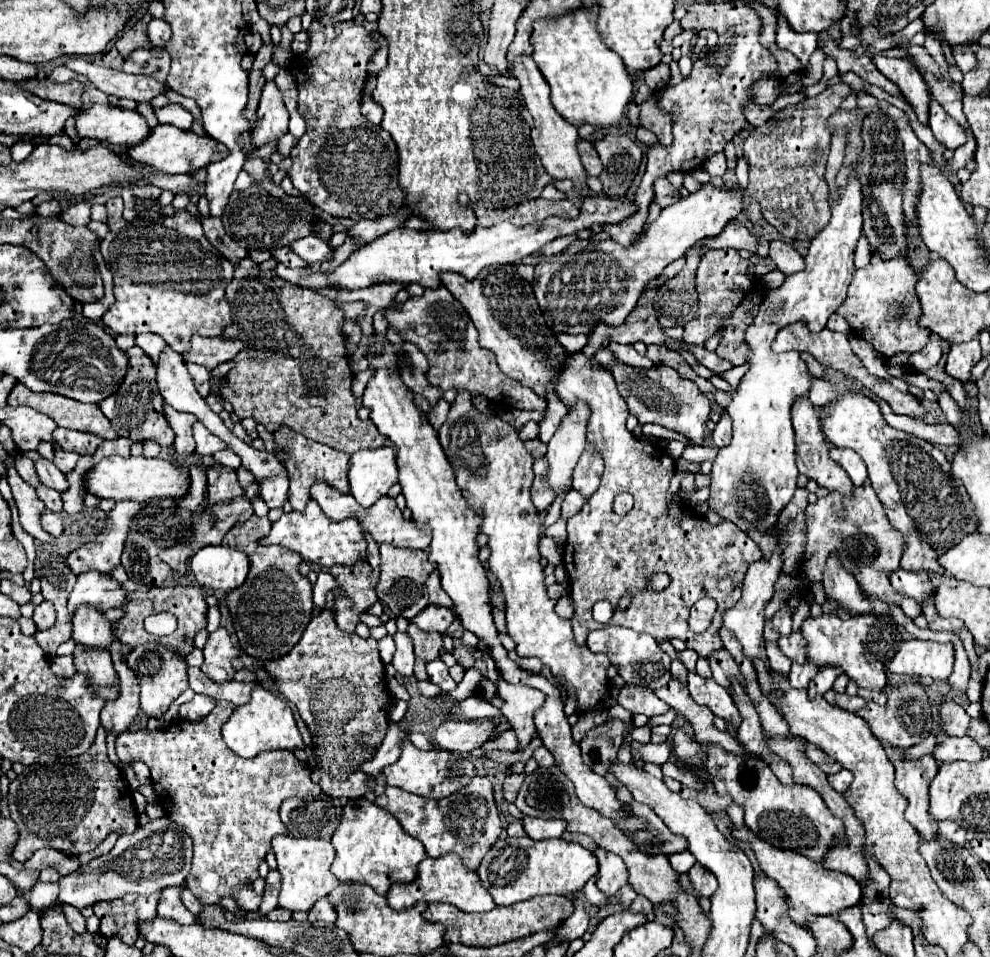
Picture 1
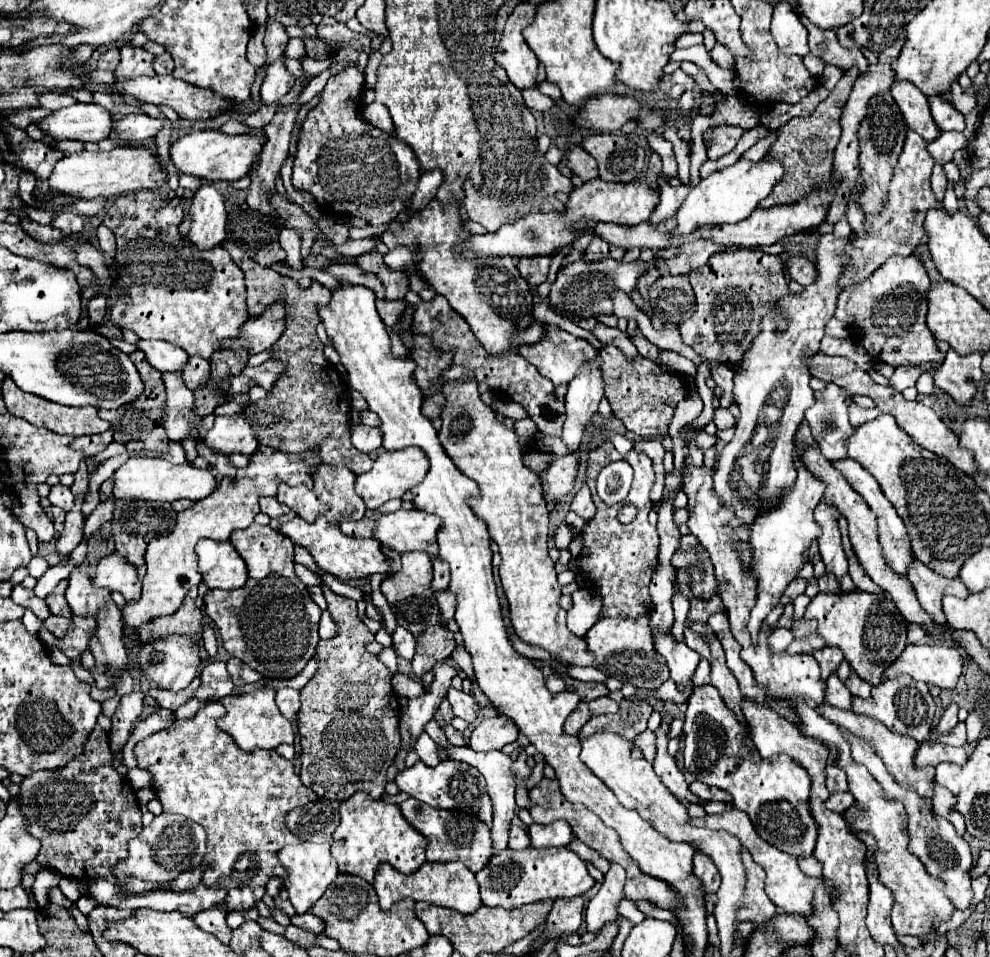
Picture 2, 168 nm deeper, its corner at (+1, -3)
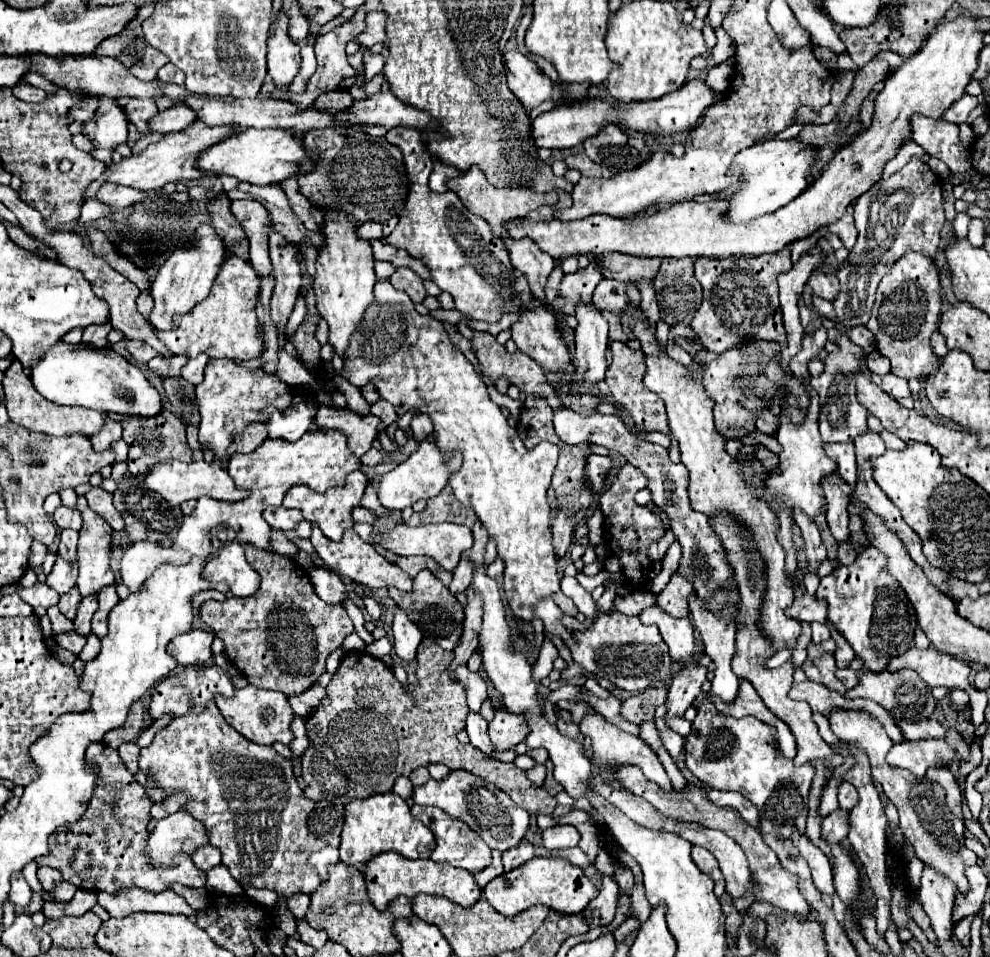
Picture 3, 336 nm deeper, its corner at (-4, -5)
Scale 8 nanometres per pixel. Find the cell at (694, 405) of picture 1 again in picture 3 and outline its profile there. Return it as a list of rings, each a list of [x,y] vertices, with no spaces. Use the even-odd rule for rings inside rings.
[[[609,341],[609,349],[613,353],[613,363],[607,369],[605,375],[605,383],[611,389],[611,395],[615,399],[615,403],[633,417],[635,425],[639,431],[649,433],[649,431],[659,431],[665,435],[671,435],[669,425],[667,425],[667,411],[663,405],[663,399],[659,395],[655,395],[653,391],[647,391],[647,387],[643,385],[643,375],[645,375],[645,363],[643,363],[643,351],[633,351],[629,349],[625,343],[621,341]]]

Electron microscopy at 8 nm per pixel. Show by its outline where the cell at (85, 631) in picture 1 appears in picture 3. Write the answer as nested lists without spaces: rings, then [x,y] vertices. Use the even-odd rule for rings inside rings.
[[[85,509],[81,517],[83,517],[83,529],[79,531],[77,587],[81,595],[95,595],[103,587],[115,583],[115,575],[111,571],[113,529],[93,509]]]

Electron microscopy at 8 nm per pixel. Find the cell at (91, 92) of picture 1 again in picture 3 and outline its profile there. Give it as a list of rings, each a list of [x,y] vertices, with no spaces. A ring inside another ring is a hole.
[[[19,81],[15,87],[13,87],[13,93],[17,99],[21,101],[31,101],[31,103],[41,103],[45,99],[45,91],[39,89],[39,87],[33,87],[29,85],[27,81]]]

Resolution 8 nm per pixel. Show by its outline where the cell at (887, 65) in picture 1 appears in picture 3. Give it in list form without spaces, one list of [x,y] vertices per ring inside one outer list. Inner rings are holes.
[[[913,115],[913,141],[921,145],[931,157],[941,159],[953,173],[963,173],[971,169],[969,149],[959,141],[959,127],[949,125],[943,119],[929,119],[923,115]]]

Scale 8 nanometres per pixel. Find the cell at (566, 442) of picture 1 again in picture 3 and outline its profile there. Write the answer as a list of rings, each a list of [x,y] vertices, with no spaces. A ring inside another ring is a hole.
[[[579,303],[575,309],[579,321],[575,329],[575,367],[585,367],[585,383],[593,387],[605,377],[605,351],[607,351],[607,319],[593,303]]]

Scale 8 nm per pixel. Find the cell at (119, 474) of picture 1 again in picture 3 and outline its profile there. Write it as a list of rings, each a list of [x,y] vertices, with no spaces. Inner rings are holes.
[[[169,461],[169,463],[159,463],[153,467],[153,471],[149,475],[141,477],[145,487],[149,487],[151,491],[159,493],[167,503],[171,505],[181,505],[189,499],[199,499],[203,495],[219,499],[219,501],[243,501],[249,491],[247,489],[239,489],[235,485],[235,481],[231,479],[231,475],[227,473],[227,467],[223,463],[205,463],[205,461],[195,461],[195,463],[183,463],[183,461]]]

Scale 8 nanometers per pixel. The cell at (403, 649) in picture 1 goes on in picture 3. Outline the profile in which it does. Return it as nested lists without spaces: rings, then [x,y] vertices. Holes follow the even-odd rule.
[[[397,607],[395,617],[393,617],[393,647],[395,647],[395,653],[405,661],[413,661],[417,645],[421,643],[421,639],[423,639],[423,635],[421,635],[419,627],[407,617],[407,613],[403,609]]]

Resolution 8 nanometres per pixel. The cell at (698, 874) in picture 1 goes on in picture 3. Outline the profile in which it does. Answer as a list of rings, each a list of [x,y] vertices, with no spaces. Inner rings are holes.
[[[697,845],[691,847],[691,859],[693,859],[693,863],[695,863],[703,873],[707,873],[707,875],[715,881],[715,895],[721,897],[721,895],[725,893],[725,879],[723,879],[723,875],[721,875],[721,869],[719,869],[719,865],[717,865],[717,859],[715,859],[707,849],[697,847]]]

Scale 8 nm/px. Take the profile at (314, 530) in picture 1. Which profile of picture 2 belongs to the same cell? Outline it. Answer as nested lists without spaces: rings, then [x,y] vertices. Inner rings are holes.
[[[294,517],[292,521],[288,521],[280,527],[280,533],[286,535],[292,543],[306,547],[310,551],[310,555],[314,557],[316,565],[322,571],[326,571],[338,579],[364,579],[374,573],[388,573],[388,569],[390,569],[390,561],[382,555],[380,543],[374,537],[358,539],[358,537],[344,535],[338,529],[338,525],[328,523],[324,517],[316,519],[314,523],[306,523],[300,517]]]

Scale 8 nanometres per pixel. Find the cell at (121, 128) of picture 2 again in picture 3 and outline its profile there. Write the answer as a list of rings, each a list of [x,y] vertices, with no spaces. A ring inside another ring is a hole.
[[[173,103],[169,109],[157,113],[151,119],[151,131],[157,133],[171,133],[171,131],[183,131],[195,121],[195,111],[187,107],[187,103]]]

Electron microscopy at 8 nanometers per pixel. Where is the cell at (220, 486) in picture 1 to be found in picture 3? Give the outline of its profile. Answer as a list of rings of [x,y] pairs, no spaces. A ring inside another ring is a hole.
[[[209,359],[205,379],[197,385],[197,401],[201,411],[201,427],[199,427],[199,443],[203,449],[213,449],[217,457],[227,455],[227,447],[231,445],[231,435],[239,433],[247,423],[267,421],[265,409],[275,407],[285,411],[291,407],[293,389],[277,379],[275,375],[267,375],[263,369],[247,369],[237,365],[231,359]]]

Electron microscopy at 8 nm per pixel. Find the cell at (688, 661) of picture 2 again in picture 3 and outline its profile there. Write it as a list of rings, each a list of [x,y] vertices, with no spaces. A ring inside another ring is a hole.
[[[651,605],[639,613],[639,619],[651,621],[659,627],[673,661],[677,661],[679,665],[687,665],[687,661],[693,659],[695,637],[693,637],[693,625],[689,617],[671,617],[661,607]]]

